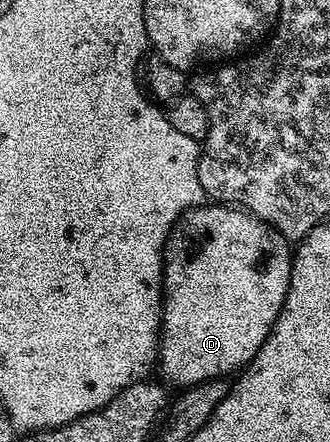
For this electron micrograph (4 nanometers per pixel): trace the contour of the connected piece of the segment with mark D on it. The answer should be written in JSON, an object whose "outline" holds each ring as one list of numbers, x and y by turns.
{"outline":[[203,203,196,209,189,209,187,213,183,213,178,218,174,230,171,231,170,237,166,241,166,247,162,250,162,328,158,342,160,369,162,365,162,373,167,377,165,380,171,386,174,384,182,385,178,387,189,387,198,385,201,381,229,378,245,369,246,364,256,355,256,351,260,351,260,347,266,342,272,331,274,321,280,315,286,293,290,290,292,249,291,246,286,245,289,245,287,238,283,237,277,229,267,227,261,217,256,217,253,213,230,203]]}

